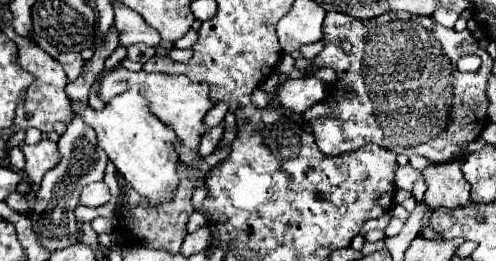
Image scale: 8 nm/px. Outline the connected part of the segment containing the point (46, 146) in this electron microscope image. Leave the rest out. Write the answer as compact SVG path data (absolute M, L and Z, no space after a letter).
M44 138L32 146L22 142L18 148L26 156L26 174L30 176L30 180L34 184L40 184L42 176L58 164L58 148L48 138Z

